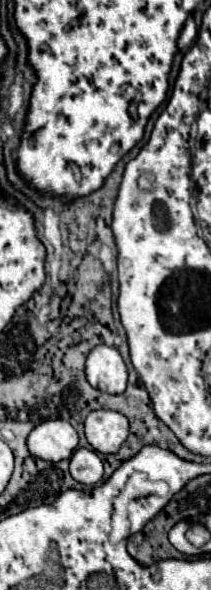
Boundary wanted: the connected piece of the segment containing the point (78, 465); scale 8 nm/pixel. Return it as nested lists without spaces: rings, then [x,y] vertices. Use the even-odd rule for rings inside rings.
[[[79,448],[71,456],[71,476],[81,484],[97,484],[103,478],[103,462],[99,454]]]

